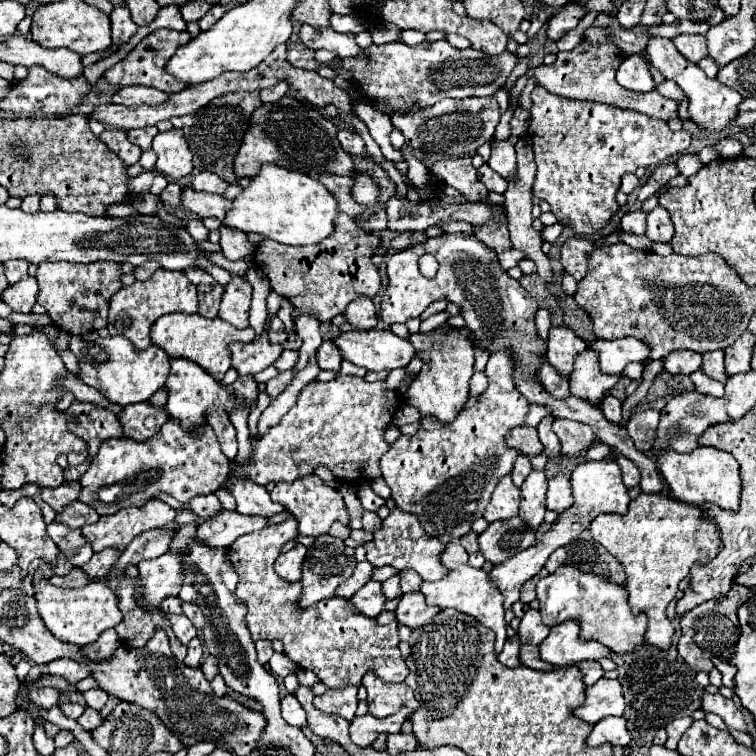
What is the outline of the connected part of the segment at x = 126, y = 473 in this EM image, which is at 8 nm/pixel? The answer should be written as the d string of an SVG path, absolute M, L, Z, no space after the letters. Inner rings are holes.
M168 419L160 431L144 443L138 443L134 439L106 439L100 445L98 455L92 459L88 471L80 477L80 495L78 501L90 505L98 515L112 515L122 507L130 507L130 505L142 505L146 499L156 497L158 491L164 491L172 497L176 497L180 503L190 503L192 497L196 495L206 495L206 493L214 493L216 489L220 489L230 473L230 461L224 457L224 453L220 451L220 445L216 441L216 435L212 431L210 425L202 425L202 429L196 429L198 435L190 435L188 431L184 431L178 421ZM112 487L112 501L104 501L102 499L102 491Z

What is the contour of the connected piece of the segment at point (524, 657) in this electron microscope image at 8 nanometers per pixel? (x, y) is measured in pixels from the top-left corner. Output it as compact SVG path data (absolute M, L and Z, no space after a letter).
M520 645L520 661L522 665L530 667L530 669L540 669L540 671L550 671L554 669L552 665L544 663L538 655L538 647L536 645Z

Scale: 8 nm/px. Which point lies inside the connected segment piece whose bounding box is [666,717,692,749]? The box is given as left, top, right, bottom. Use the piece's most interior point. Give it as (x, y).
(678, 726)

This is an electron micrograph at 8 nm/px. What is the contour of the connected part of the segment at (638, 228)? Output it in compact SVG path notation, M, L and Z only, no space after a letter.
M632 211L632 213L626 213L626 215L622 217L620 227L622 227L624 233L642 235L644 229L646 229L646 213L644 213L644 211Z

